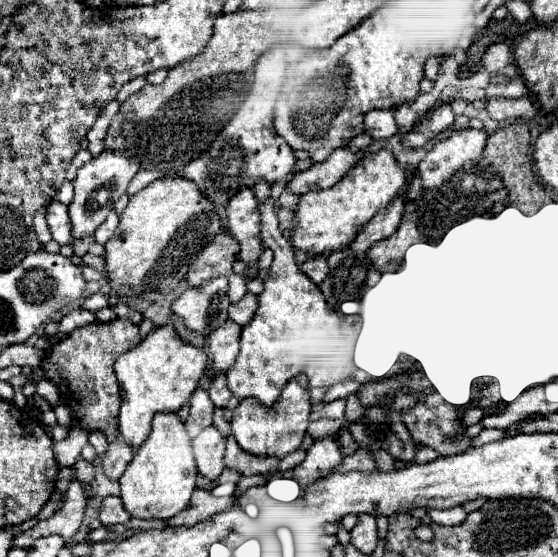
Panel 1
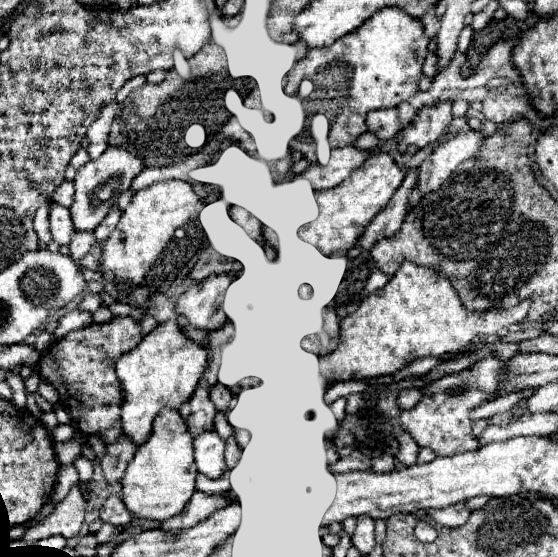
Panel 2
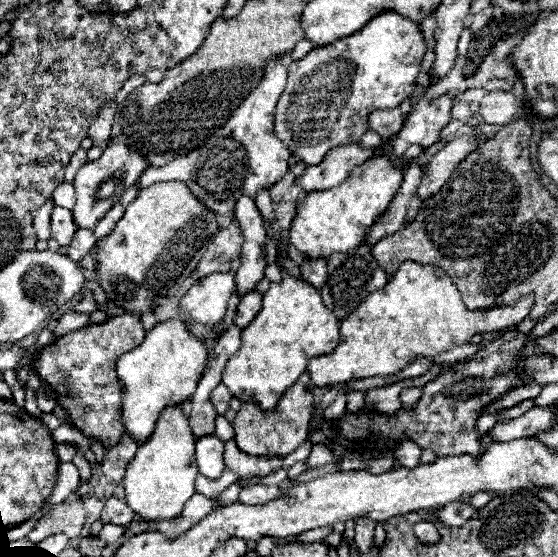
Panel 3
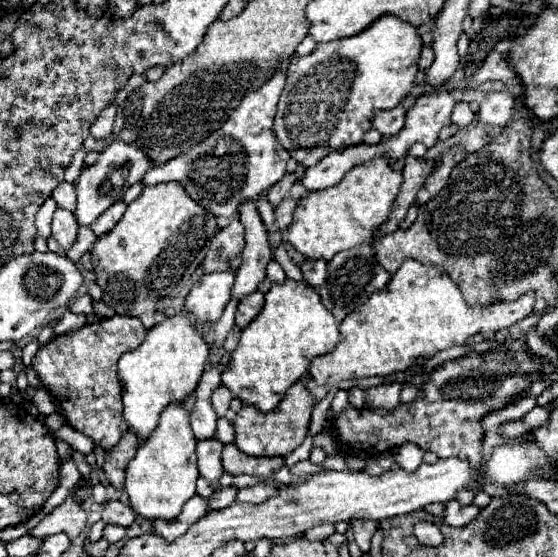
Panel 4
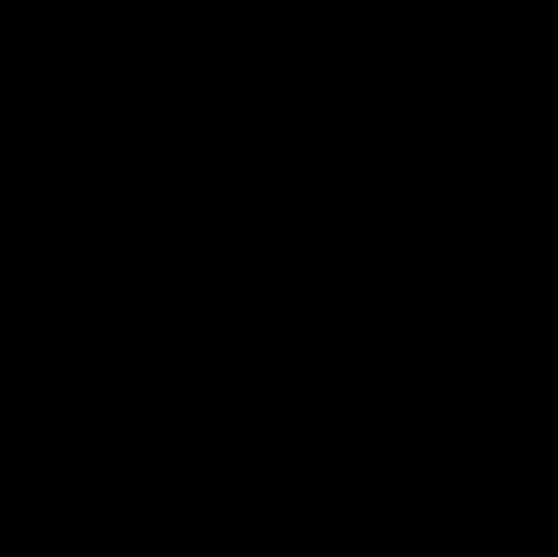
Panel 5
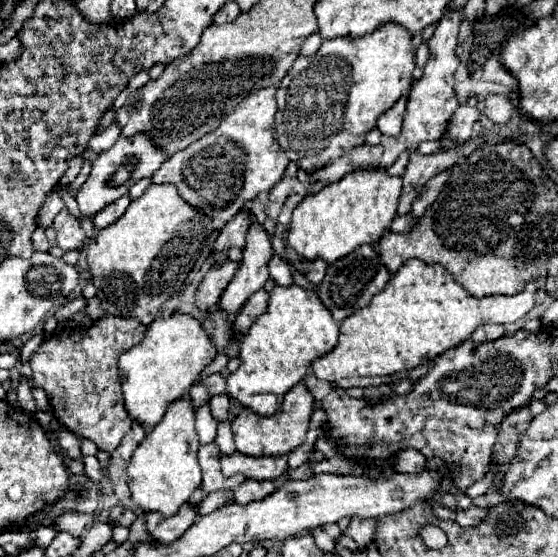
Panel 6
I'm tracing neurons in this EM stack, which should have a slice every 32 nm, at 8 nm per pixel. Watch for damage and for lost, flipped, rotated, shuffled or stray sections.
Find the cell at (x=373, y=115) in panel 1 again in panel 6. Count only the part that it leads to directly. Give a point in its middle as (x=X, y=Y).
(x=391, y=123)

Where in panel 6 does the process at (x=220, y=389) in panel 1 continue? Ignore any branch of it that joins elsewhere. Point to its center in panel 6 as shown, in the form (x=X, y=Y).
(x=220, y=404)

